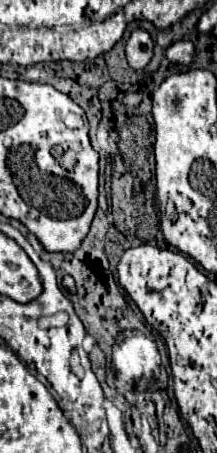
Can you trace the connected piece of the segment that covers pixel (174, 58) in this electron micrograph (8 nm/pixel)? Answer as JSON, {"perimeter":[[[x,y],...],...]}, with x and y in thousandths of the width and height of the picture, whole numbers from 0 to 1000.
{"perimeter":[[[820,91],[774,108],[774,135],[783,139],[885,139],[885,130],[903,126],[903,108],[876,91]]]}

